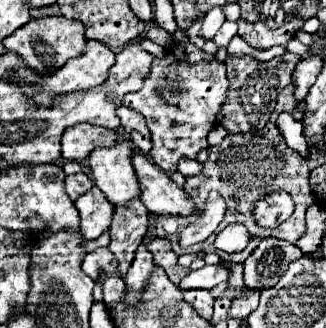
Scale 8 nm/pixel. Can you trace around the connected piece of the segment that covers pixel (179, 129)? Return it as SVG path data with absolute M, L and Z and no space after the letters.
M184 29L172 33L172 45L162 57L154 57L150 77L136 93L124 97L124 105L136 109L146 117L152 149L150 159L164 171L174 173L180 157L194 159L202 147L208 147L206 137L216 125L216 115L226 101L228 77L226 63L208 59L208 53L190 43Z

